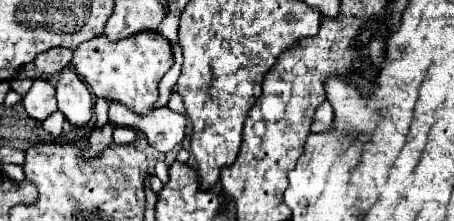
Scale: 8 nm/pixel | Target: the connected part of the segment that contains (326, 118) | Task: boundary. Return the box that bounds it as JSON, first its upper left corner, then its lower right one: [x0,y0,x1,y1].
[310,101,334,133]

